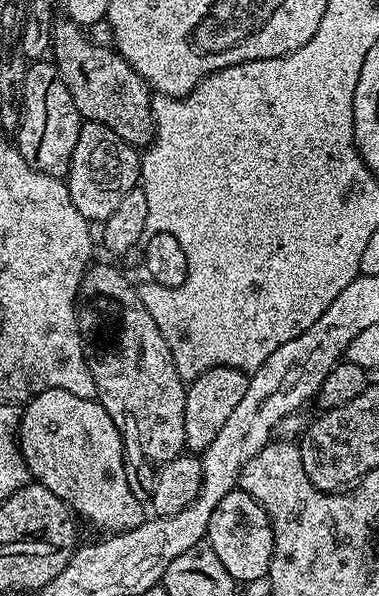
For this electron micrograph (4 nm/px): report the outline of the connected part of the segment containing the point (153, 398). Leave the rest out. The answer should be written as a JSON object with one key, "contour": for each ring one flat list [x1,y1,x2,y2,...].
{"contour":[[93,264,86,274,87,281,96,281,92,289,100,289,100,313,116,313,116,347,112,353,96,365,92,378,96,384,95,400,100,402,114,419,120,437,124,441,124,466,126,467,126,483,130,483,132,494,141,499,151,498,158,471,166,463,181,456,185,452,184,436,186,435,186,383,178,375,176,364,172,358,172,347,162,335,158,323,150,315,143,296,136,294,136,289,112,265]]}

